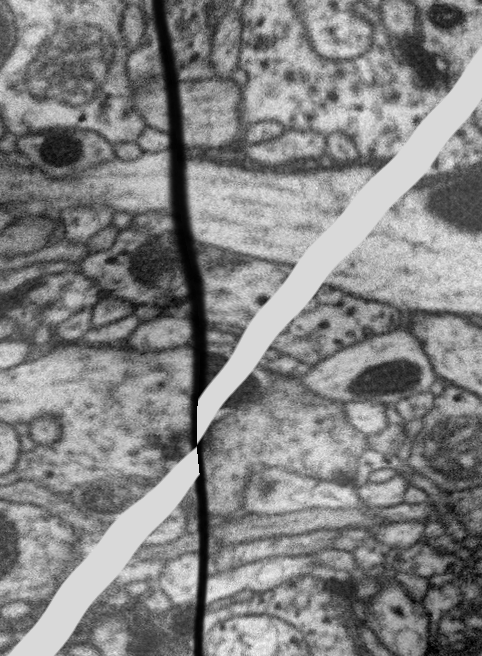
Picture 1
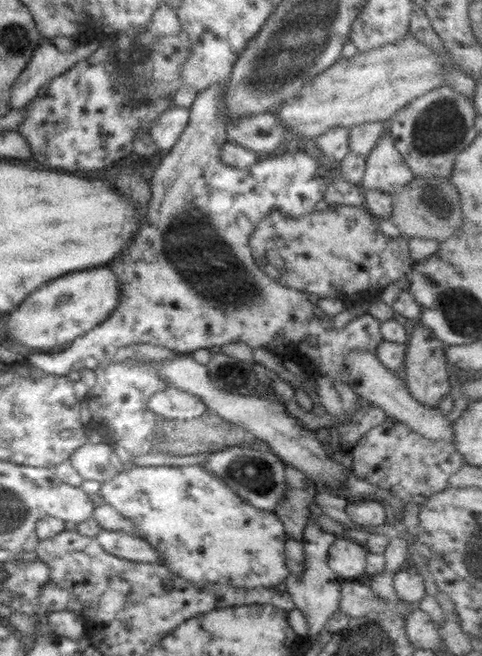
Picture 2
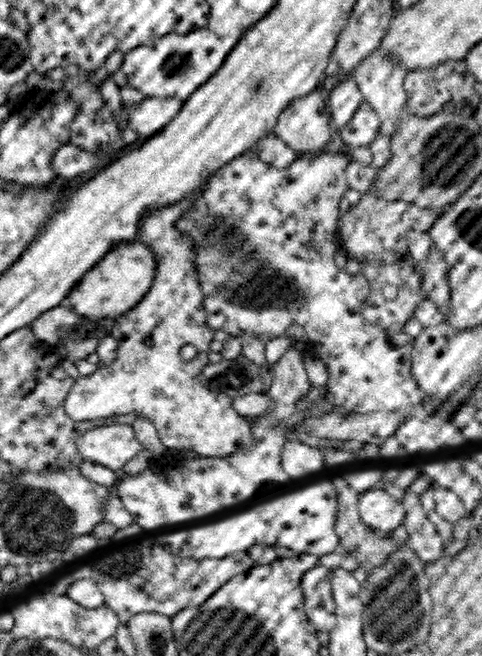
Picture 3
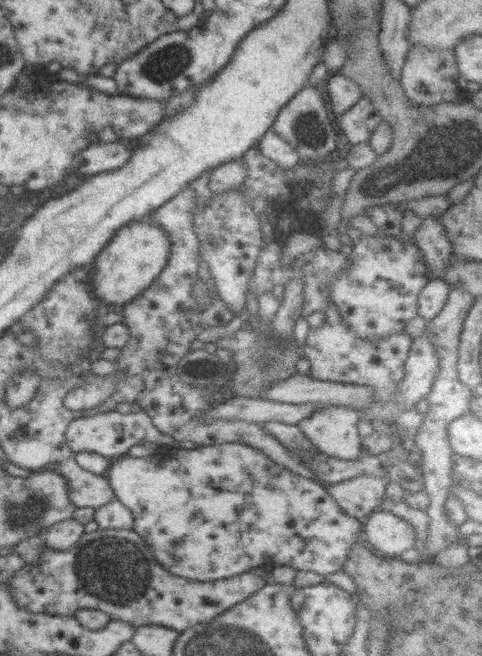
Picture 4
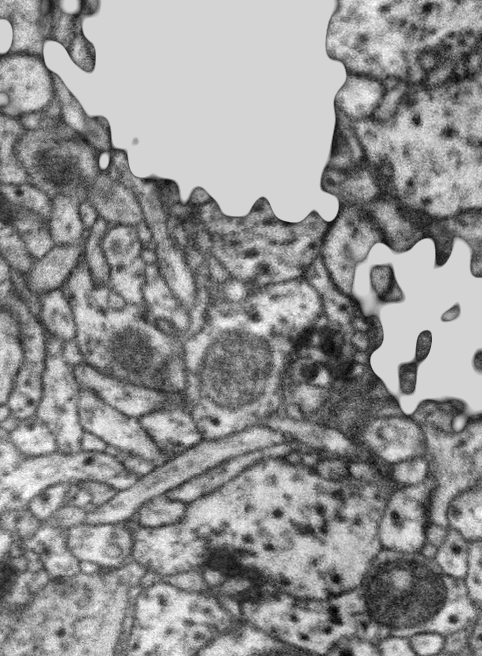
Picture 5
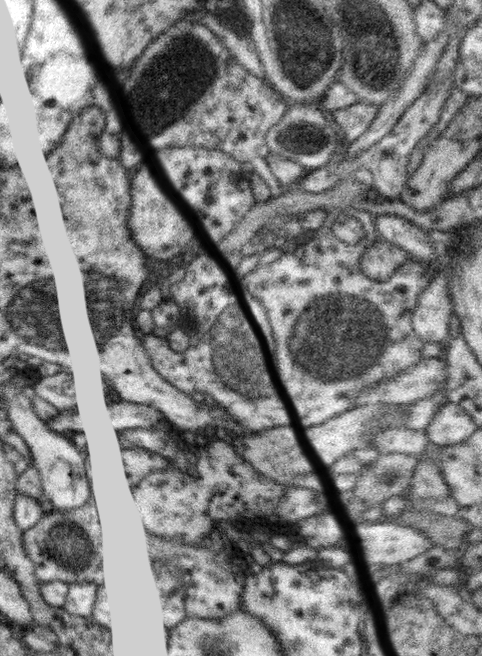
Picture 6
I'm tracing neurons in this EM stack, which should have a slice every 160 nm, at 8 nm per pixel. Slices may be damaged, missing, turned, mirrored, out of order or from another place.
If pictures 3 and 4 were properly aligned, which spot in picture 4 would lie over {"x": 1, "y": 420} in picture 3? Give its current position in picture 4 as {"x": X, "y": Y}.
{"x": 0, "y": 415}

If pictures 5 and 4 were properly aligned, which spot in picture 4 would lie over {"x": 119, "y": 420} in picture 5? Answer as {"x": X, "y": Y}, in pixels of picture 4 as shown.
{"x": 382, "y": 405}

